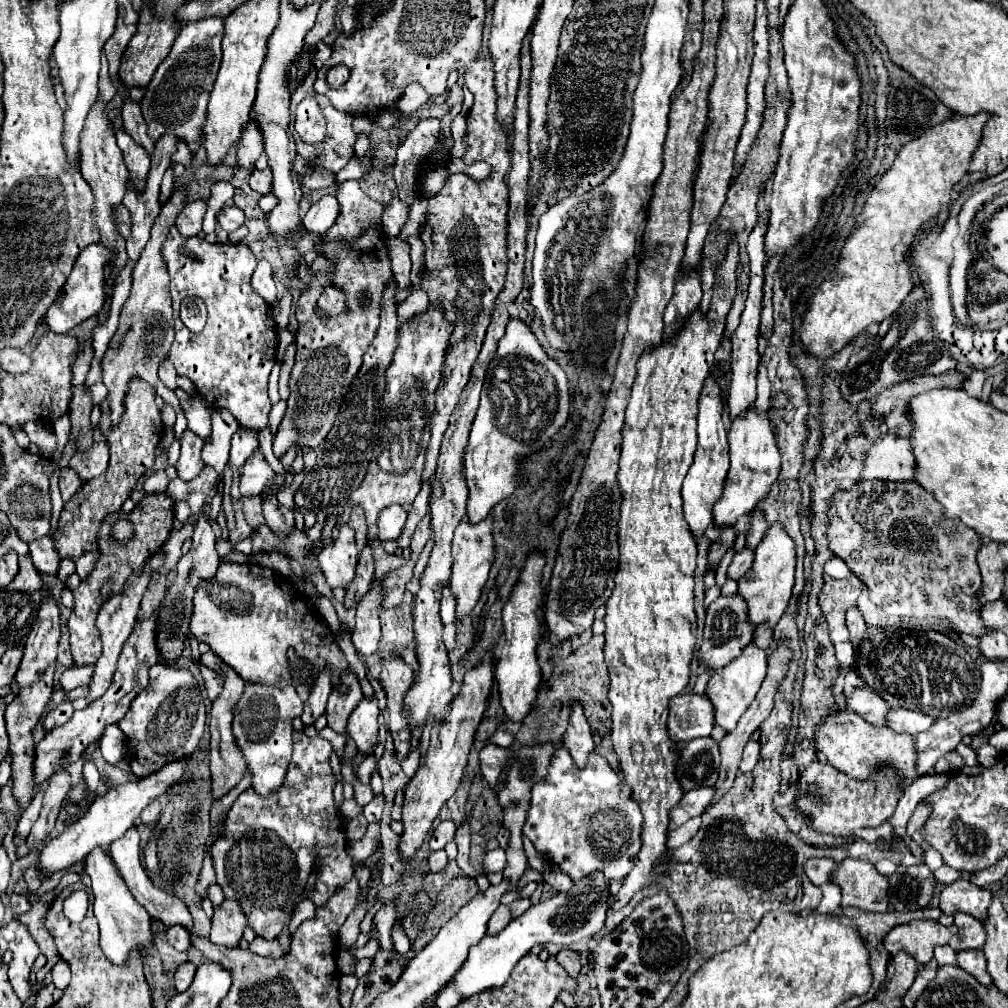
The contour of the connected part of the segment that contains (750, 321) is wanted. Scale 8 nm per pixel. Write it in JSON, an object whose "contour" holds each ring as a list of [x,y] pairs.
{"contour":[[[761,196],[759,200],[759,222],[755,224],[753,232],[749,234],[747,252],[749,252],[749,264],[751,264],[751,282],[749,282],[749,296],[745,300],[745,310],[741,314],[741,324],[737,326],[735,334],[731,336],[731,384],[729,384],[729,398],[727,398],[727,410],[731,420],[739,416],[747,406],[755,400],[755,374],[759,364],[759,352],[757,352],[757,336],[759,336],[759,316],[761,316],[761,298],[763,298],[763,270],[765,270],[765,252],[763,252],[763,236],[765,236],[765,216],[767,216],[767,204]]]}

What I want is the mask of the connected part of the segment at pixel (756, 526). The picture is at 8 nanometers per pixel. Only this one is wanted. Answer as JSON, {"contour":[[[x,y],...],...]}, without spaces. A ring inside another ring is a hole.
{"contour":[[[755,510],[755,512],[751,514],[751,530],[749,530],[749,534],[747,534],[747,548],[755,550],[757,544],[761,542],[761,538],[763,538],[763,534],[765,534],[767,528],[769,528],[769,524],[767,524],[763,512],[761,512],[761,510]]]}

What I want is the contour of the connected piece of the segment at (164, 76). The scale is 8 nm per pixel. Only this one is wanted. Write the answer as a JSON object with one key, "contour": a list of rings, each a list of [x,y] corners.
{"contour":[[[207,16],[195,22],[187,22],[181,28],[169,56],[155,70],[155,76],[141,100],[143,118],[149,126],[149,136],[153,140],[157,140],[163,134],[173,134],[183,138],[191,152],[197,152],[201,148],[201,130],[205,124],[207,100],[221,64],[223,28],[223,16]]]}

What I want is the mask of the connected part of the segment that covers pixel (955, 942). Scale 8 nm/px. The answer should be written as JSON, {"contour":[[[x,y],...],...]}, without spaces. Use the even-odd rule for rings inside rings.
{"contour":[[[955,914],[955,926],[959,928],[959,932],[951,938],[951,944],[949,944],[955,952],[983,948],[987,934],[979,920],[975,920],[973,916],[967,916],[967,914]]]}

